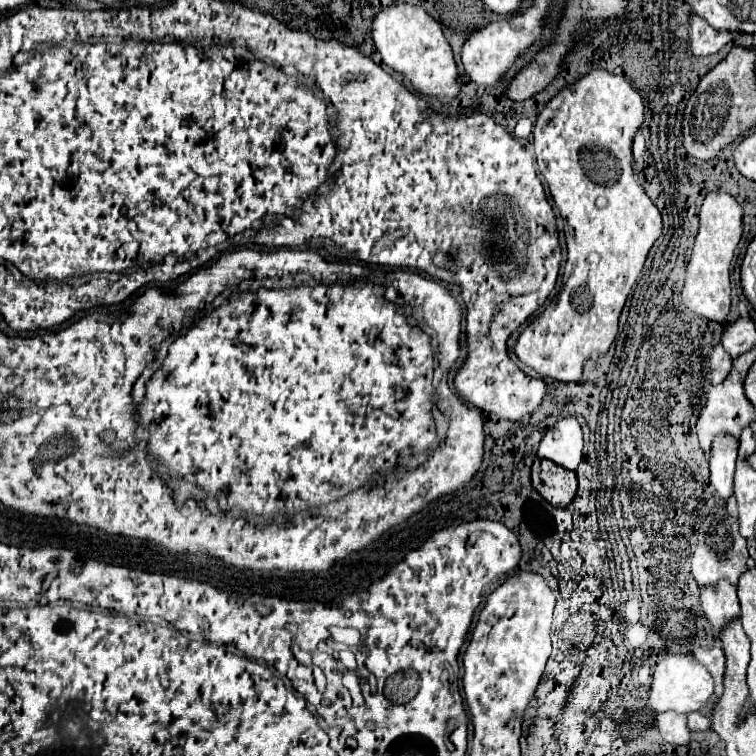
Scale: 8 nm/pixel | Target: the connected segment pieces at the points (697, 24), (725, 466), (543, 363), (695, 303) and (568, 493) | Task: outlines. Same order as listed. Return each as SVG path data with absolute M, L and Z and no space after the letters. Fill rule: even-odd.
M696 13L690 17L690 51L692 55L712 55L720 51L724 45L728 45L734 39L730 31L720 31L710 27L704 19L700 19Z
M718 437L718 441L714 441L714 459L710 459L710 479L724 501L728 501L734 491L732 477L734 477L736 453L738 445L732 437Z
M592 69L580 81L552 97L534 125L532 137L540 173L548 181L552 199L568 223L568 261L564 267L562 291L520 333L514 347L518 359L538 371L542 377L576 383L580 381L582 367L592 353L608 353L618 335L618 319L628 293L642 273L650 247L662 235L662 215L644 189L636 183L632 169L632 141L642 127L642 121L644 103L640 103L640 95L628 85L628 81L604 69ZM598 197L608 199L604 209L596 207Z
M708 193L700 209L700 231L692 249L692 259L688 263L686 283L682 289L684 305L710 321L720 325L726 323L730 313L730 263L734 259L734 249L742 239L742 205L728 193Z
M536 459L532 465L532 483L536 491L554 507L568 507L578 493L578 479L574 471L568 471L548 459Z

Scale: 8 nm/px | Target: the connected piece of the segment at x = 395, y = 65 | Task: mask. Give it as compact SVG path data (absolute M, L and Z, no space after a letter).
M408 3L386 7L374 17L372 39L382 55L382 61L396 73L404 75L404 79L412 85L414 91L442 105L450 105L458 97L462 83L452 47L448 45L434 17L430 17L422 7L414 7Z

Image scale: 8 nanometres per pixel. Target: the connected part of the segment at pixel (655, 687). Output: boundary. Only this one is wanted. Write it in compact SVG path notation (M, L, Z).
M668 655L662 659L654 669L654 681L650 687L648 705L652 711L676 711L676 713L692 713L702 711L706 701L714 695L714 681L706 667L702 667L694 657L690 655Z

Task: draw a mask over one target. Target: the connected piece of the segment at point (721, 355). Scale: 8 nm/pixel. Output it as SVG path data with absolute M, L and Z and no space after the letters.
M716 345L710 355L710 379L712 385L720 385L732 369L732 357L722 349L722 345Z

